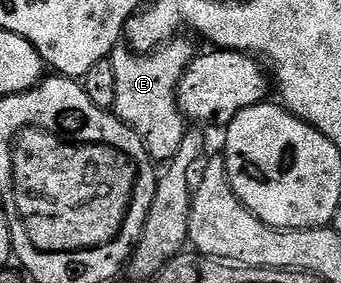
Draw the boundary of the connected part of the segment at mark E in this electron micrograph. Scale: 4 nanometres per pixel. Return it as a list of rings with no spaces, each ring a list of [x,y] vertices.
[[[175,39],[152,53],[136,53],[129,48],[119,47],[108,58],[116,71],[116,103],[112,112],[129,129],[136,131],[151,161],[155,163],[173,161],[188,132],[188,122],[178,109],[178,84],[194,60],[196,50],[182,40]]]

